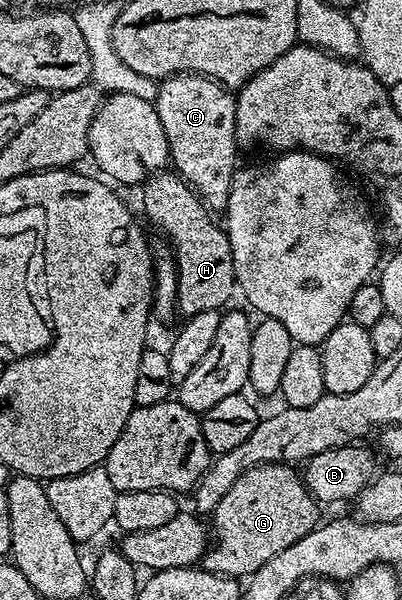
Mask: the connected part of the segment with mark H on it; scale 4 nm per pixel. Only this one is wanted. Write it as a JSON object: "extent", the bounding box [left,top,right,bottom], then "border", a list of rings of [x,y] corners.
{"extent":[141,171,237,318],"border":[[[160,171],[155,174],[154,177],[148,178],[143,182],[141,186],[141,192],[143,192],[143,209],[147,212],[147,217],[160,229],[161,232],[167,236],[166,244],[169,246],[174,259],[175,259],[175,270],[177,271],[177,299],[175,300],[178,312],[182,314],[184,318],[192,317],[193,315],[201,315],[201,311],[213,311],[214,309],[222,310],[223,304],[230,299],[231,296],[236,296],[237,286],[235,283],[235,268],[233,267],[233,247],[229,243],[227,238],[226,228],[222,224],[215,225],[212,210],[208,209],[203,201],[195,194],[190,185],[174,171]]]}

